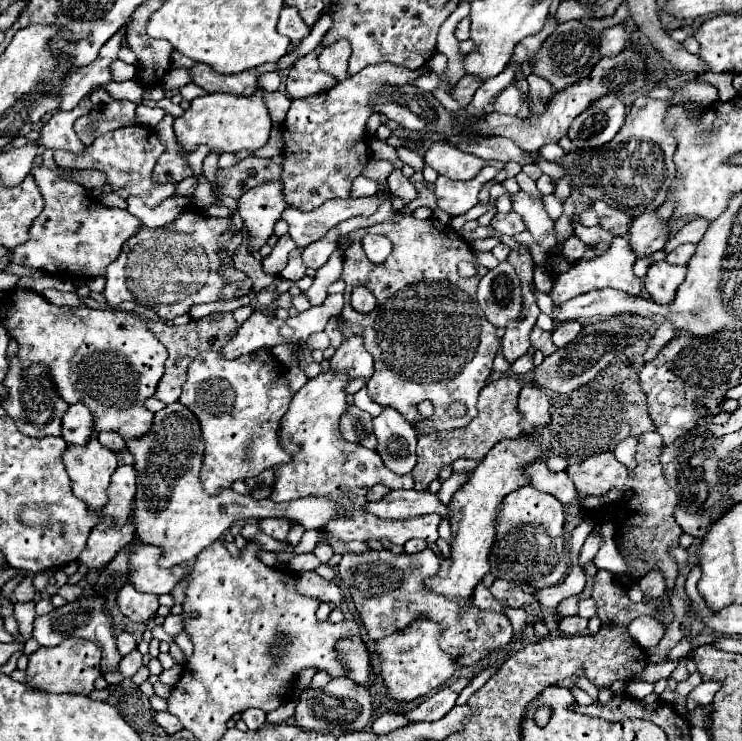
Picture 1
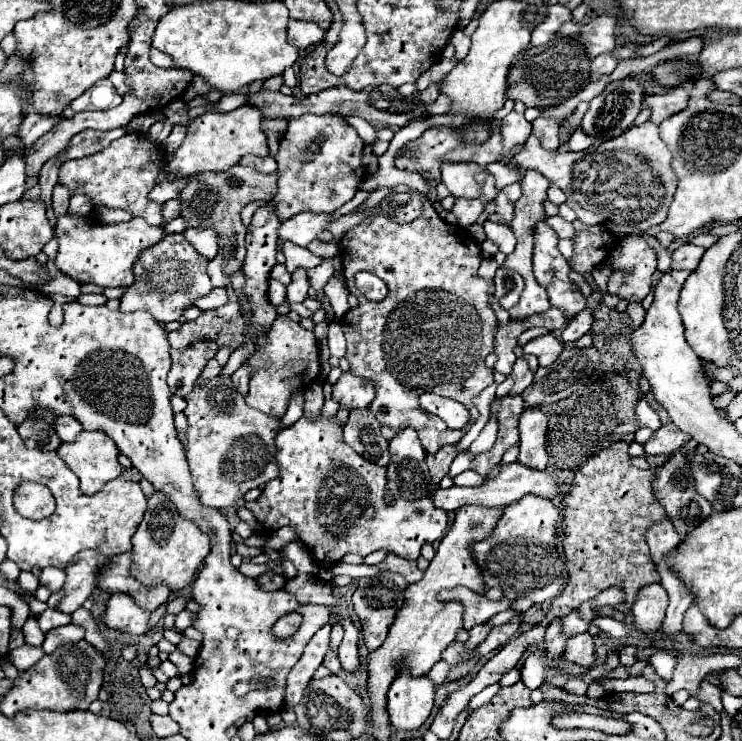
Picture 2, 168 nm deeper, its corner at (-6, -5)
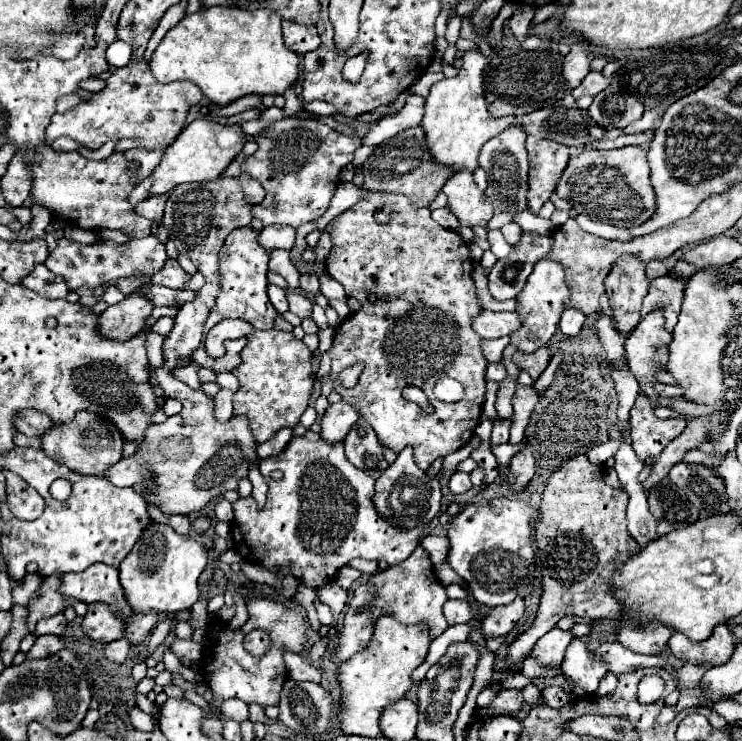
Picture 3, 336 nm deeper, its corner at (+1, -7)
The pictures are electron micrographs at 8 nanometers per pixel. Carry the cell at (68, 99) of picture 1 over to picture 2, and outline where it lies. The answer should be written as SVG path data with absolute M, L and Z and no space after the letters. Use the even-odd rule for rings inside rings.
M70 104L58 116L44 116L40 112L26 114L24 124L20 128L20 138L24 142L24 148L30 148L40 136L48 134L60 120L66 120L66 118L72 118L72 116L74 116L74 110L70 108Z

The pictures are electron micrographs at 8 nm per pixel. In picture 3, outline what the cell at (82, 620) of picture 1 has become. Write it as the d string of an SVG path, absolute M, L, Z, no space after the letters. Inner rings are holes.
M37 636L33 648L27 652L29 660L39 660L57 654L63 648L63 640L59 636Z

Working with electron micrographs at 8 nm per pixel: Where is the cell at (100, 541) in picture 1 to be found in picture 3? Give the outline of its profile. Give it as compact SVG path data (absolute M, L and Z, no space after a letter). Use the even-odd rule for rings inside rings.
M59 574L45 578L41 588L39 588L39 592L27 604L27 610L29 610L27 628L29 628L31 634L35 634L37 620L49 618L53 614L59 614L65 608L65 596L59 592L59 578L61 578Z

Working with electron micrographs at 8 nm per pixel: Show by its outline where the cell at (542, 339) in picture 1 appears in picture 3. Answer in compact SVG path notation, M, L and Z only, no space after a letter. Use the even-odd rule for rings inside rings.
M547 346L539 348L539 350L533 352L533 354L521 354L521 352L515 352L515 354L513 354L513 362L515 362L521 370L527 370L533 380L537 380L537 378L541 376L541 372L547 368L549 360L551 360L551 354L549 354L549 348L547 348Z

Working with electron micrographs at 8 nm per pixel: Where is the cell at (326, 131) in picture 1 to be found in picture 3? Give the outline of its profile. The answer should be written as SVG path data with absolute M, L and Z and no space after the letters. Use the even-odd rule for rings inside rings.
M283 118L273 124L269 124L267 130L255 136L257 152L247 156L241 164L241 170L247 172L251 178L259 180L261 186L267 190L265 200L259 206L253 206L253 218L259 218L263 226L271 224L283 224L299 228L305 222L311 222L319 218L327 206L329 200L339 184L339 172L343 166L353 162L353 152L361 146L361 140L357 136L345 136L333 128L329 128L323 122L317 120L303 120L303 118Z

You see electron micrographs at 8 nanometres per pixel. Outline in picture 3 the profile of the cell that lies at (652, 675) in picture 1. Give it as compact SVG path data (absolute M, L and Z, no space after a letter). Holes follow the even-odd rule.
M649 675L645 676L639 682L639 702L641 704L649 704L661 698L664 691L664 681L660 676Z

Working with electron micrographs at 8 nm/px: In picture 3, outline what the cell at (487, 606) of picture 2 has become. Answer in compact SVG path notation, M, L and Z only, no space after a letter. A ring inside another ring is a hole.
M417 546L407 560L397 566L389 566L383 572L377 572L369 584L375 586L375 598L371 602L371 616L373 622L381 616L393 616L397 622L405 626L413 626L425 622L430 628L431 640L441 635L448 627L443 614L443 604L447 602L445 586L437 580L429 554L423 546Z

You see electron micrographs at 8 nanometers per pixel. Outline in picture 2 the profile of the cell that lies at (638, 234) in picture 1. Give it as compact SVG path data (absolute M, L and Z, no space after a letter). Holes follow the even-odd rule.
M630 234L610 252L610 266L628 272L620 298L640 302L650 292L652 274L656 272L656 252L642 234Z

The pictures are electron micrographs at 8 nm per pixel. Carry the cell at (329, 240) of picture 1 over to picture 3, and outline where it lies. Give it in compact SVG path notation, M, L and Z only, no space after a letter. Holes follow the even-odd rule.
M303 274L299 286L301 286L305 292L313 292L313 294L317 294L317 292L319 292L319 278L313 276L313 274Z

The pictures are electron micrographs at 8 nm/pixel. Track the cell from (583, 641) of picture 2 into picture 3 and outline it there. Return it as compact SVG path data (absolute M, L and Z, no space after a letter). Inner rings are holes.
M575 638L567 652L565 660L561 664L561 672L565 678L573 680L579 688L585 690L585 694L595 694L599 688L599 680L605 676L605 664L591 652L587 646Z

